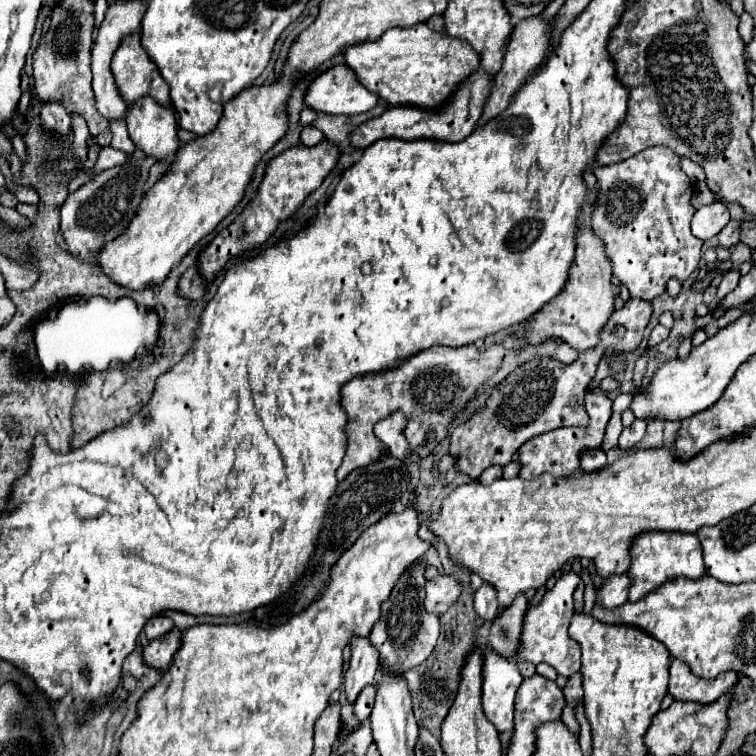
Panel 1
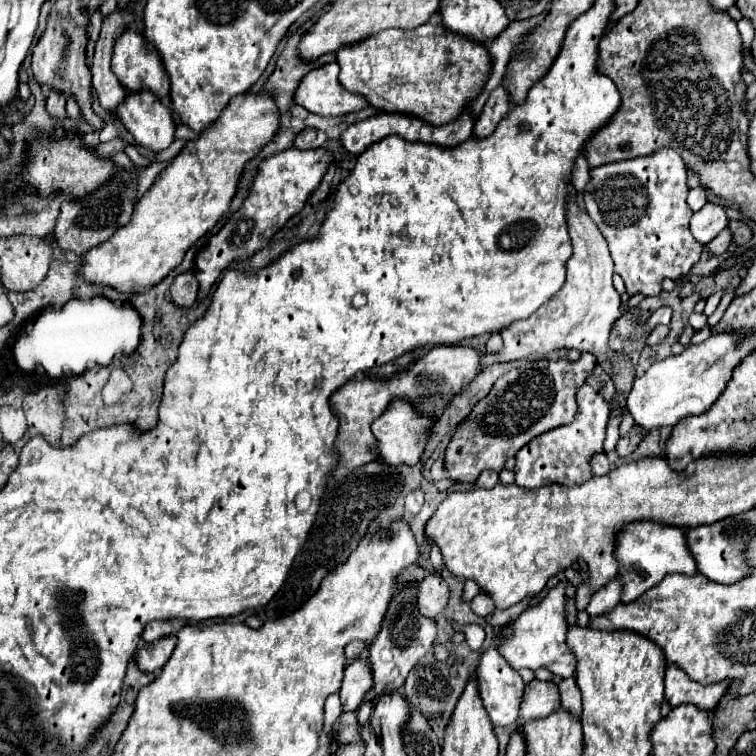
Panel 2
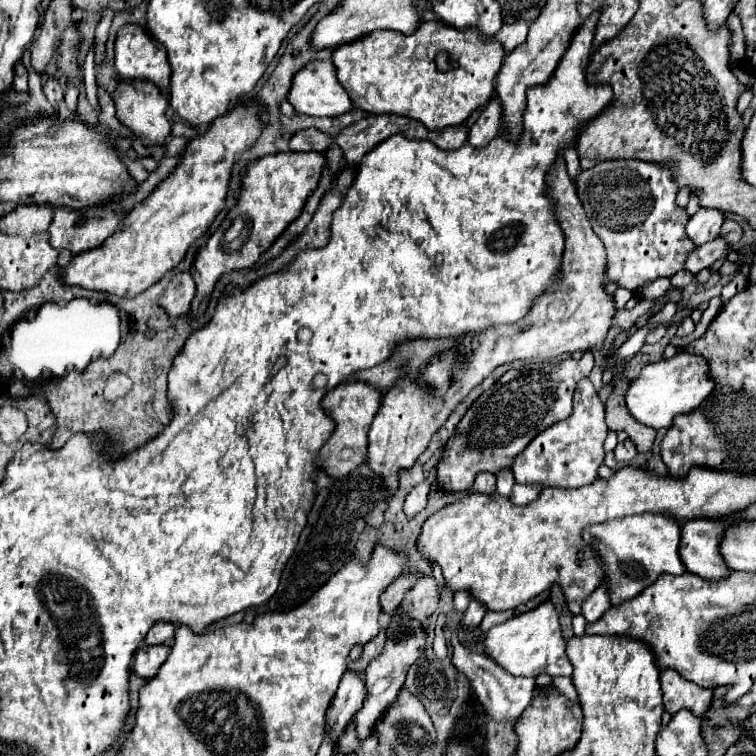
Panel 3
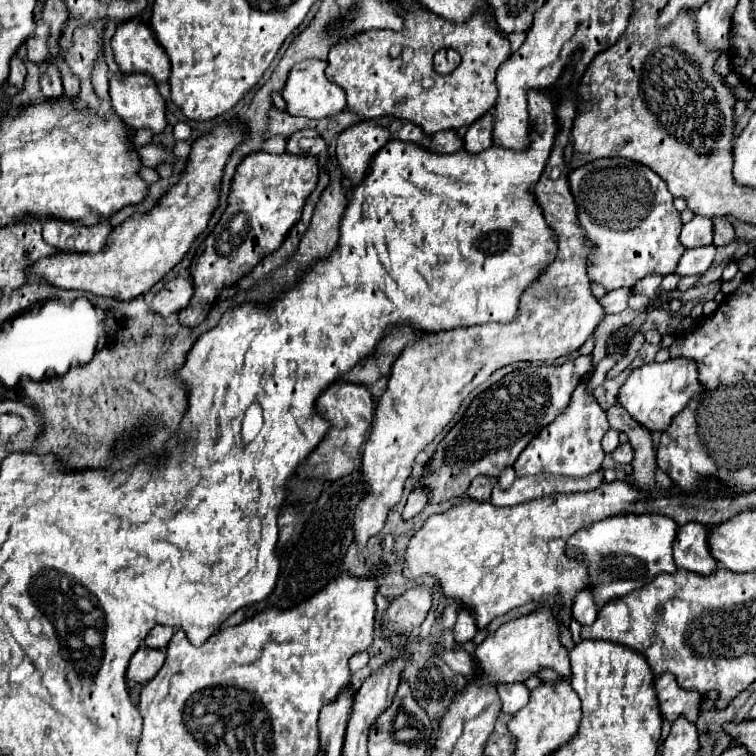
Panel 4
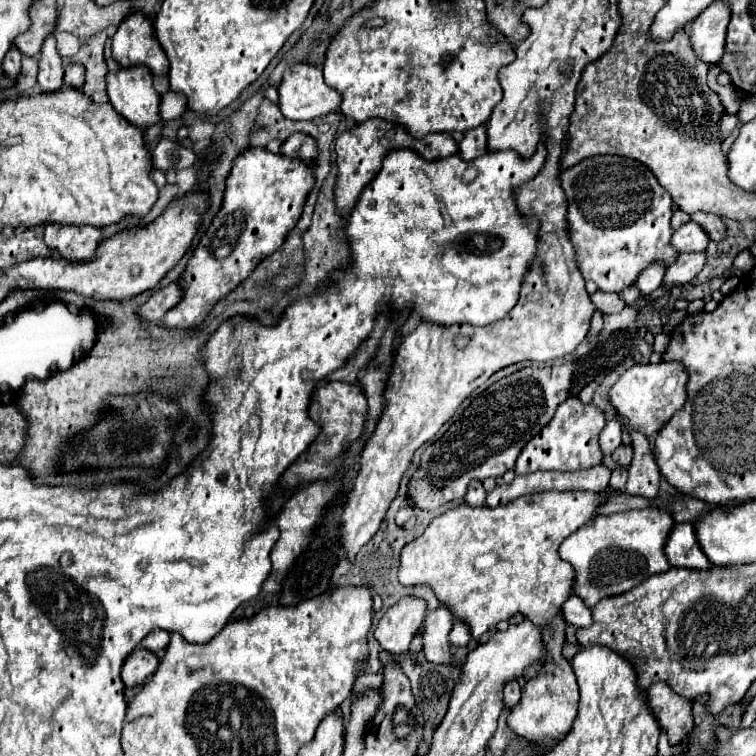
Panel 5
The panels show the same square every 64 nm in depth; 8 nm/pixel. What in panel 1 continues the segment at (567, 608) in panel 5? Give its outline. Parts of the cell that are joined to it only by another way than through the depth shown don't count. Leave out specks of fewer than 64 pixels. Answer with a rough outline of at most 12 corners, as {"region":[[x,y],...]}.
{"region":[[626,574],[606,578],[596,596],[606,608],[628,602],[630,578]]}

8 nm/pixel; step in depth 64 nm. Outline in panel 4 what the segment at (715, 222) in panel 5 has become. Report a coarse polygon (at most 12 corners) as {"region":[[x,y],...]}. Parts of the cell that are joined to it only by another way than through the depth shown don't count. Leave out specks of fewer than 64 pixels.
{"region":[[716,218],[716,246],[728,246],[736,238],[728,218]]}

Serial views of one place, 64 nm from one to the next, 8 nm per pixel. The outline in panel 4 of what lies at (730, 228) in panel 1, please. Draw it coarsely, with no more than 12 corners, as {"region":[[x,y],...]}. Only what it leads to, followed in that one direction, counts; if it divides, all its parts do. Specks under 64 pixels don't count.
{"region":[[716,244],[686,250],[676,266],[682,276],[704,274]]}

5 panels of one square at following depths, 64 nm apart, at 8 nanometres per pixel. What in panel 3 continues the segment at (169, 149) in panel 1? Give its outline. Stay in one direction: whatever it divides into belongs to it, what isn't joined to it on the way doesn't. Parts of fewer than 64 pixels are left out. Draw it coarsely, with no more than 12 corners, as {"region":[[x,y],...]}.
{"region":[[146,80],[118,82],[118,120],[146,144],[164,144],[168,100]]}

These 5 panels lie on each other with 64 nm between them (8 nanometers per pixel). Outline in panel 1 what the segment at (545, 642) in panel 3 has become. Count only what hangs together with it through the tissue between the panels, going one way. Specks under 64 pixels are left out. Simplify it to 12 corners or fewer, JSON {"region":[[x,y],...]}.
{"region":[[576,572],[562,574],[524,618],[520,660],[562,676],[580,670],[568,636]]}

